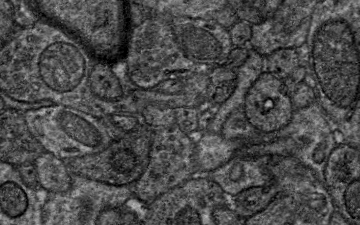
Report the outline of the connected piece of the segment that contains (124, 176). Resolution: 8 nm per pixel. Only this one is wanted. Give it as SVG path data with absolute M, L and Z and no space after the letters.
M142 122L122 138L113 140L103 151L66 162L72 174L116 186L129 185L142 175L149 163L153 134L154 129Z

